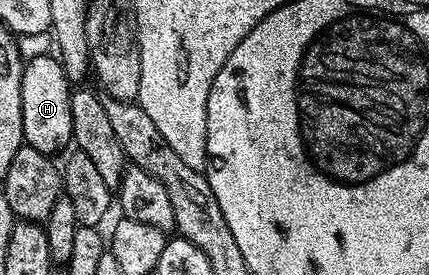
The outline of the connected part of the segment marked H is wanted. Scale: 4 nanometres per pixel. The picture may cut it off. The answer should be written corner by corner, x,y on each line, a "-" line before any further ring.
55,56
30,58
20,74
20,98
22,99
22,127
24,140
30,147
49,155
72,141
72,92
66,71

